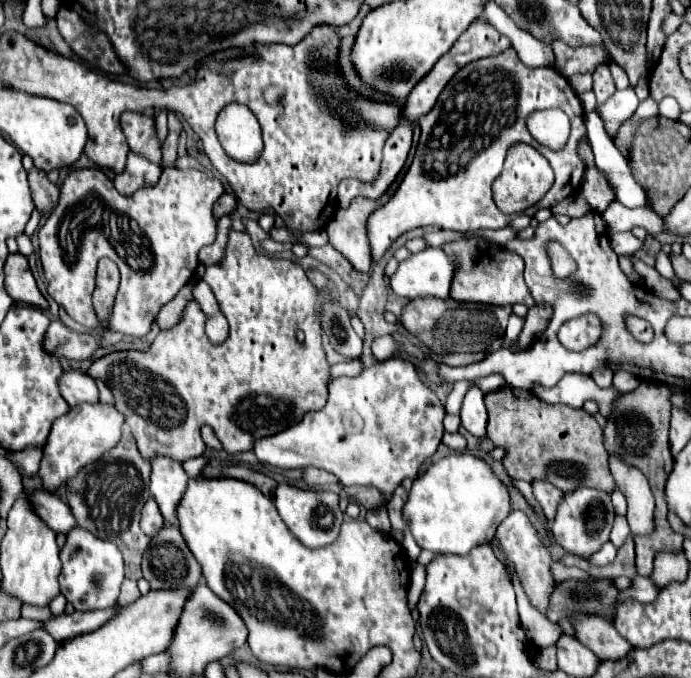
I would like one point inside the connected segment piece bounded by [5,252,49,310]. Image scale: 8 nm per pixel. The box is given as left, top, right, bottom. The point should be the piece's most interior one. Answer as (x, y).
(19, 282)

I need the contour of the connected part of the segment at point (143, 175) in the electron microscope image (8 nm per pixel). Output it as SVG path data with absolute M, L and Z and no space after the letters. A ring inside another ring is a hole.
M129 152L125 172L115 176L113 182L115 182L115 188L121 196L131 196L139 188L157 184L159 182L159 172L161 172L161 168L157 164L151 164L149 160Z

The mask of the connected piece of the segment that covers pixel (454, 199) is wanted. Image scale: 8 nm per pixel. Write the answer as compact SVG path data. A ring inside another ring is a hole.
M507 48L497 56L463 66L443 88L433 110L419 118L419 124L421 140L413 164L389 202L367 218L367 238L373 262L381 260L389 246L413 228L505 228L513 216L499 212L491 196L491 184L499 176L505 152L511 144L531 144L555 170L555 186L551 186L539 206L525 210L527 216L533 216L541 208L553 208L563 198L579 192L585 162L577 156L577 142L587 134L581 102L565 76L557 74L555 68L527 68L519 60L515 48ZM545 108L559 108L571 120L571 136L563 150L541 146L527 130L527 116Z

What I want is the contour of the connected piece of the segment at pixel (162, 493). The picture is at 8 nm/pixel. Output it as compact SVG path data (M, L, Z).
M165 456L151 460L151 494L159 504L165 522L175 522L177 506L187 490L189 476L181 468L181 463Z

